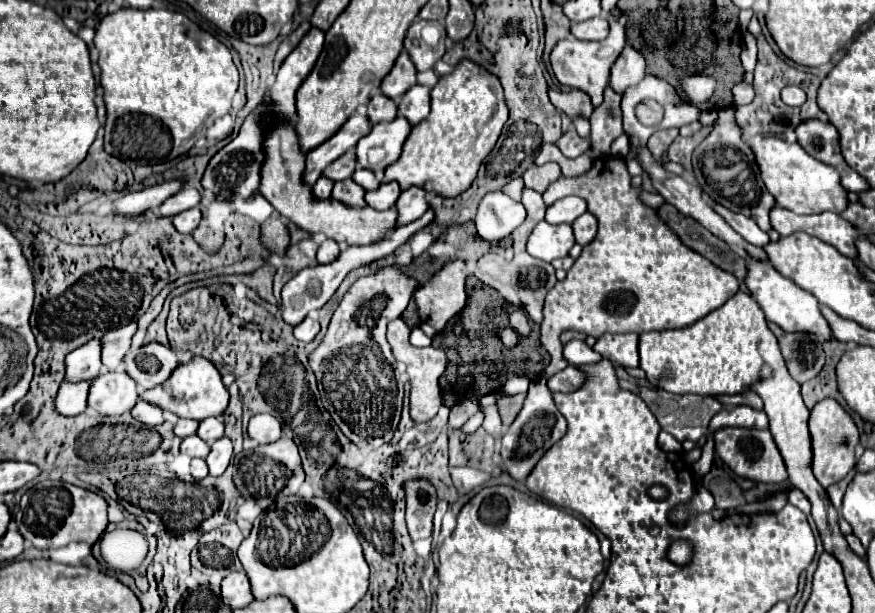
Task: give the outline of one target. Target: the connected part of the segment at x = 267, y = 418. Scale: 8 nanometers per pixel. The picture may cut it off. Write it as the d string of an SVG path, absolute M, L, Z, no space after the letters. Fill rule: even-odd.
M256 414L256 416L250 418L248 434L258 444L270 444L270 442L276 442L282 436L282 424L272 414Z

